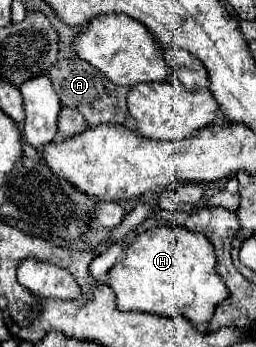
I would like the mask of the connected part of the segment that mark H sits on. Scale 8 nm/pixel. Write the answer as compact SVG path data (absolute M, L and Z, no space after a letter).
M155 227L139 233L127 245L123 259L117 261L113 269L109 269L107 283L117 295L119 311L141 311L163 317L181 317L191 321L193 325L203 325L209 323L215 307L229 297L229 289L223 283L223 279L215 273L215 265L217 265L217 257L213 245L203 233L187 231L185 227Z

